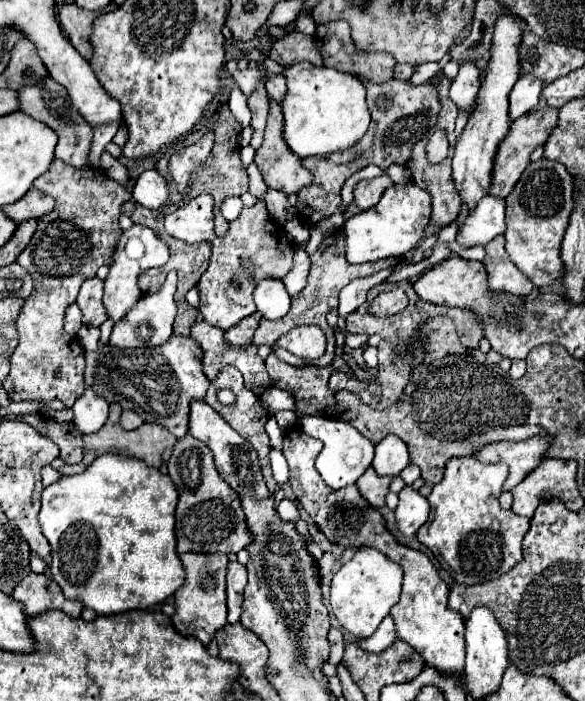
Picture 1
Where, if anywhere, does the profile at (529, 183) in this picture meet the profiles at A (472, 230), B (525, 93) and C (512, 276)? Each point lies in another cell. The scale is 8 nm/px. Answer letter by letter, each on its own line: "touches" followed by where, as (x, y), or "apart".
A: touches (505, 216)
B: apart
C: touches (516, 265)

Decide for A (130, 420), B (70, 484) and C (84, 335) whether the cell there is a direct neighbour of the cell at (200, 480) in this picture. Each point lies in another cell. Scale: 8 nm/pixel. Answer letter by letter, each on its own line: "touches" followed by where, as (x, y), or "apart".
A: apart
B: touches (175, 513)
C: apart

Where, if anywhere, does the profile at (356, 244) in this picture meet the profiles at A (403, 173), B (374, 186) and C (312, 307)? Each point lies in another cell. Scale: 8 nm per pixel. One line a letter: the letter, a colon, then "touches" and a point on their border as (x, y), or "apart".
A: touches (402, 183)
B: touches (379, 199)
C: touches (366, 262)

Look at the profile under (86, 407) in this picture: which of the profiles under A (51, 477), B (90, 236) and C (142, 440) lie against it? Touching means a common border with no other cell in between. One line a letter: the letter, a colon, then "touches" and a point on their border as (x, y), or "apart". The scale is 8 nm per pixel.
A: apart
B: touches (76, 397)
C: touches (104, 422)

